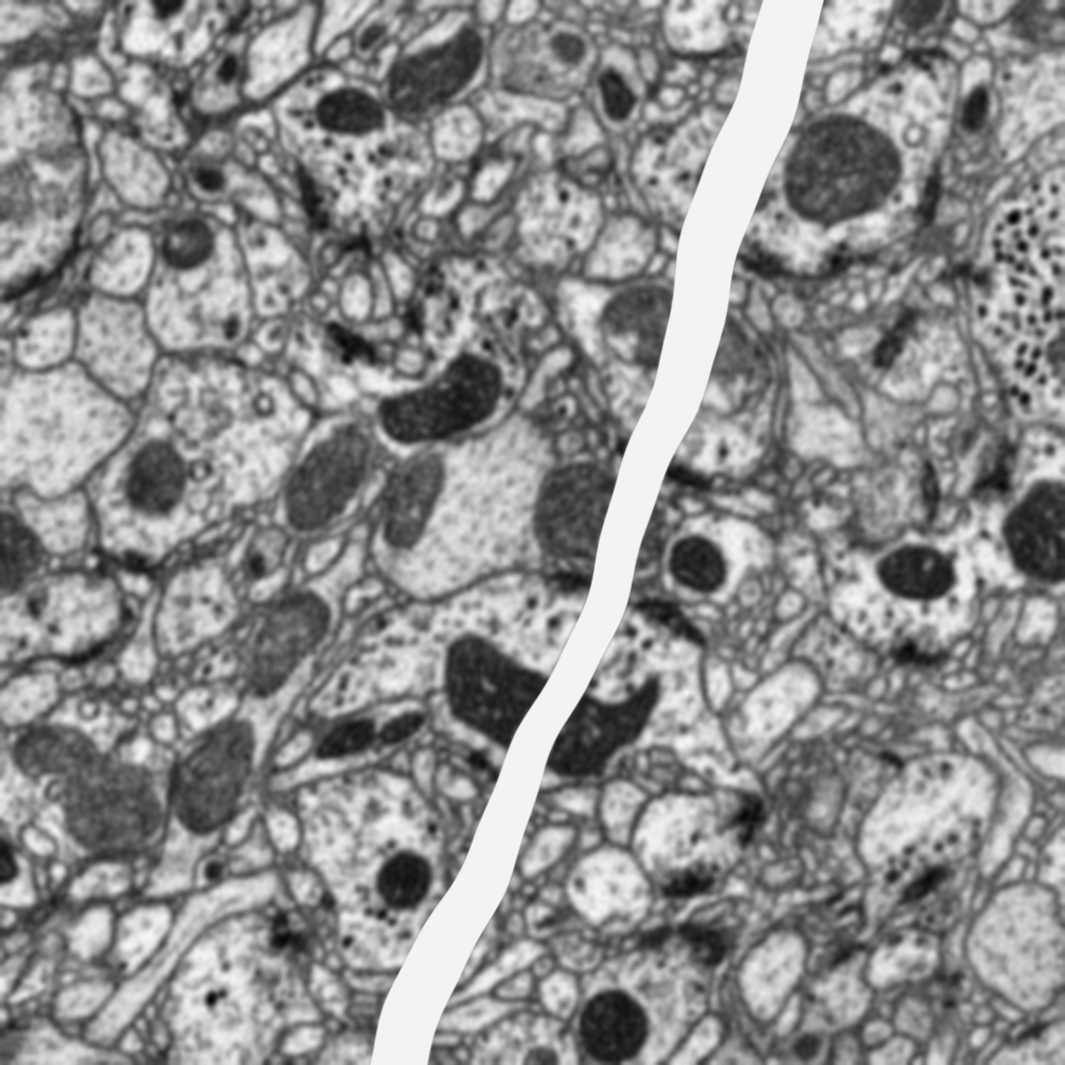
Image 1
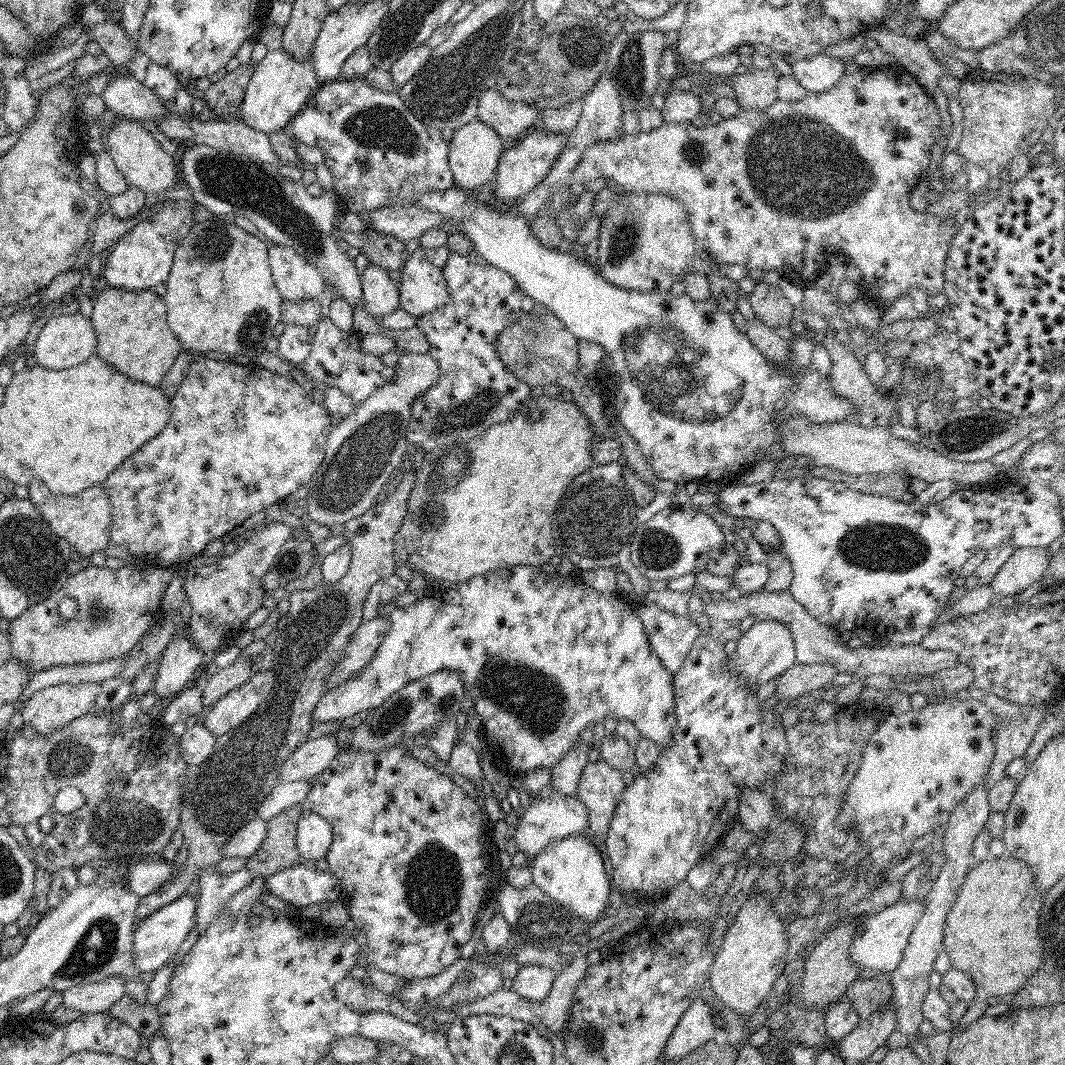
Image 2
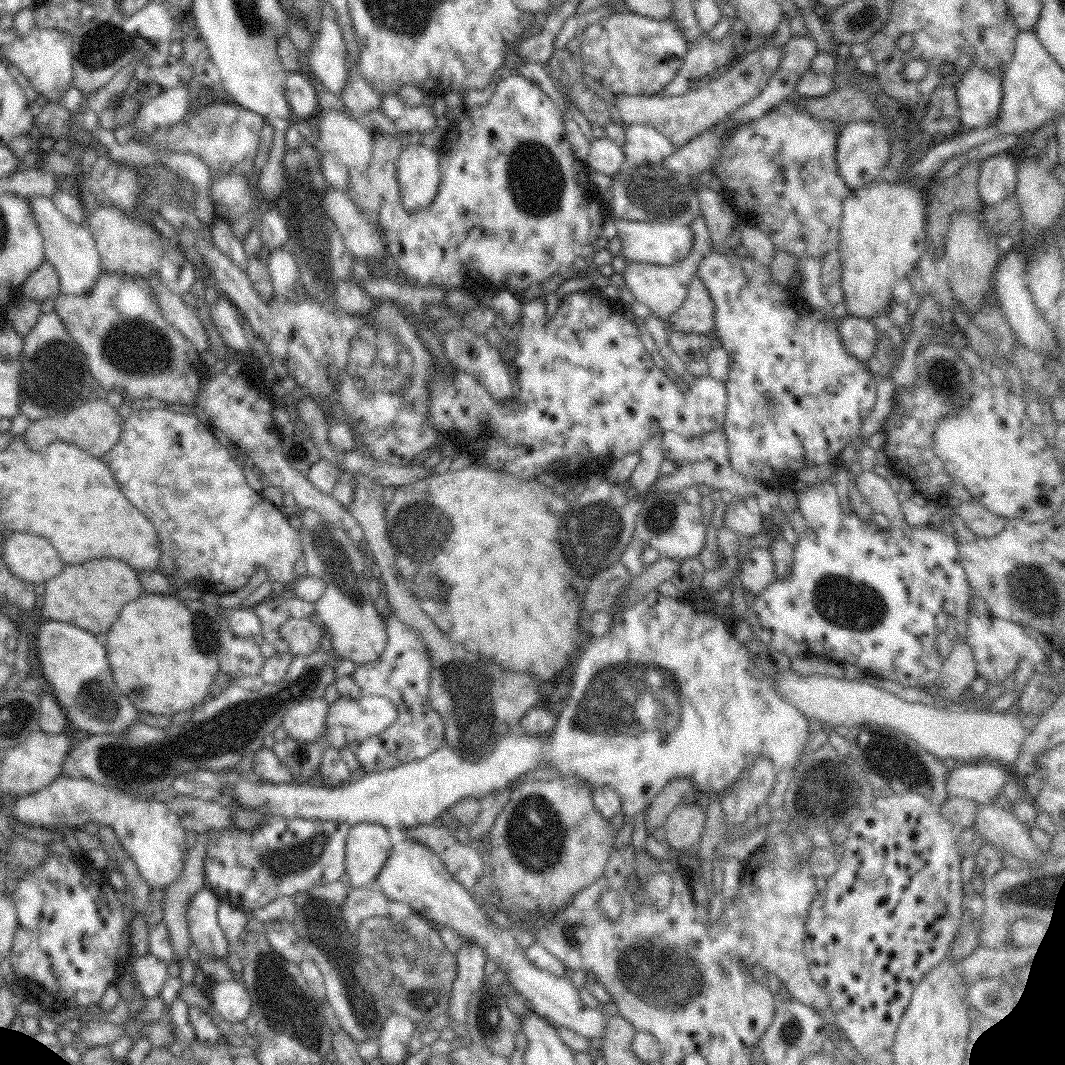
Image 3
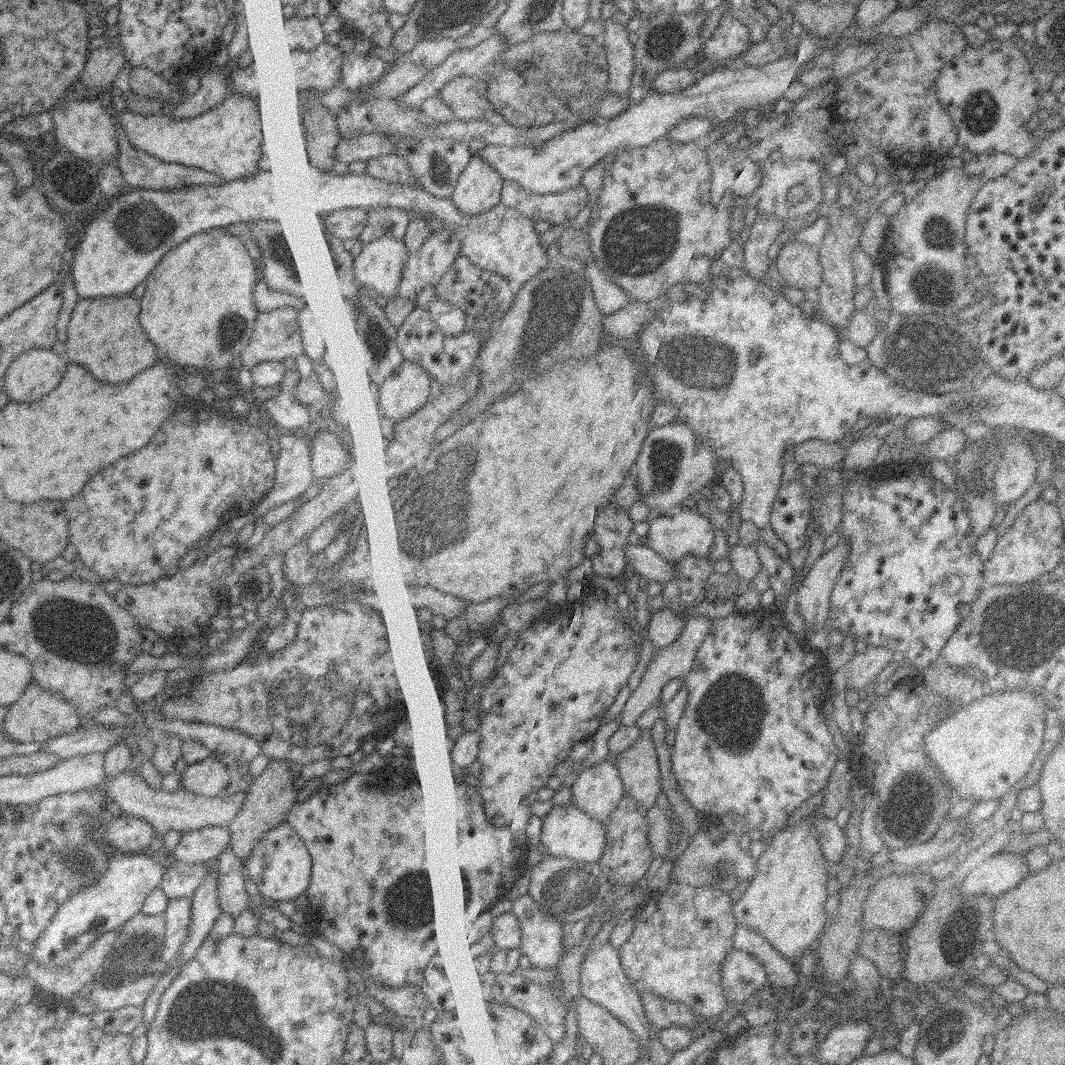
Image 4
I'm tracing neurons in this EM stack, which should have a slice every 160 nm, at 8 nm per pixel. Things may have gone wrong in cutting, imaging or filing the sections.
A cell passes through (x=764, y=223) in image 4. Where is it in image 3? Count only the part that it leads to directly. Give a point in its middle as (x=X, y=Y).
(x=666, y=799)

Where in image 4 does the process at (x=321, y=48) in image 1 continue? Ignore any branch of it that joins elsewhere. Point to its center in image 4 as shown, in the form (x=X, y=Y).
(x=320, y=69)

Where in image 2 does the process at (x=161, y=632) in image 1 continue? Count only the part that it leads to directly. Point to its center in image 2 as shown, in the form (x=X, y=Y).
(x=223, y=595)

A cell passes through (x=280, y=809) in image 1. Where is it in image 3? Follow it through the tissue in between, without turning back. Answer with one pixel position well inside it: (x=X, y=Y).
(x=419, y=174)

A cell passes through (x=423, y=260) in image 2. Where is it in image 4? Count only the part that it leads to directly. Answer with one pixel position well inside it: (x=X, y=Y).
(x=452, y=322)

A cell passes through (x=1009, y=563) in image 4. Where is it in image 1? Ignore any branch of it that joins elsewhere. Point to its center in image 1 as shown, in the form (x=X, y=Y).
(x=1040, y=619)

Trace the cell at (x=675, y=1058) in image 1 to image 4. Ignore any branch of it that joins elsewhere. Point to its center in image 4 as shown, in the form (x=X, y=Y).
(x=743, y=975)

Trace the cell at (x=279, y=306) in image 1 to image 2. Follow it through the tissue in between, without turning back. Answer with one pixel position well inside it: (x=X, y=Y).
(x=296, y=279)

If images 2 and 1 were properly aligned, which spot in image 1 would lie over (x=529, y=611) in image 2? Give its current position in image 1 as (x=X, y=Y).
(x=514, y=620)

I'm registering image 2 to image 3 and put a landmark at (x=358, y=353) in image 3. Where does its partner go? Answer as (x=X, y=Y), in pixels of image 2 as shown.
(x=319, y=674)

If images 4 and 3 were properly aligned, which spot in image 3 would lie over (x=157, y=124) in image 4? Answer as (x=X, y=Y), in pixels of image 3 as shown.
(x=75, y=811)

